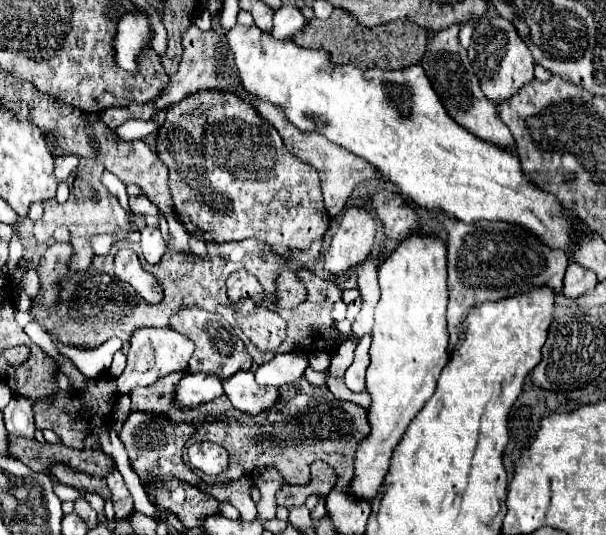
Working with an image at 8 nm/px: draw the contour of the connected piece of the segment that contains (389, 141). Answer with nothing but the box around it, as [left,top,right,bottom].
[224,26,584,258]

